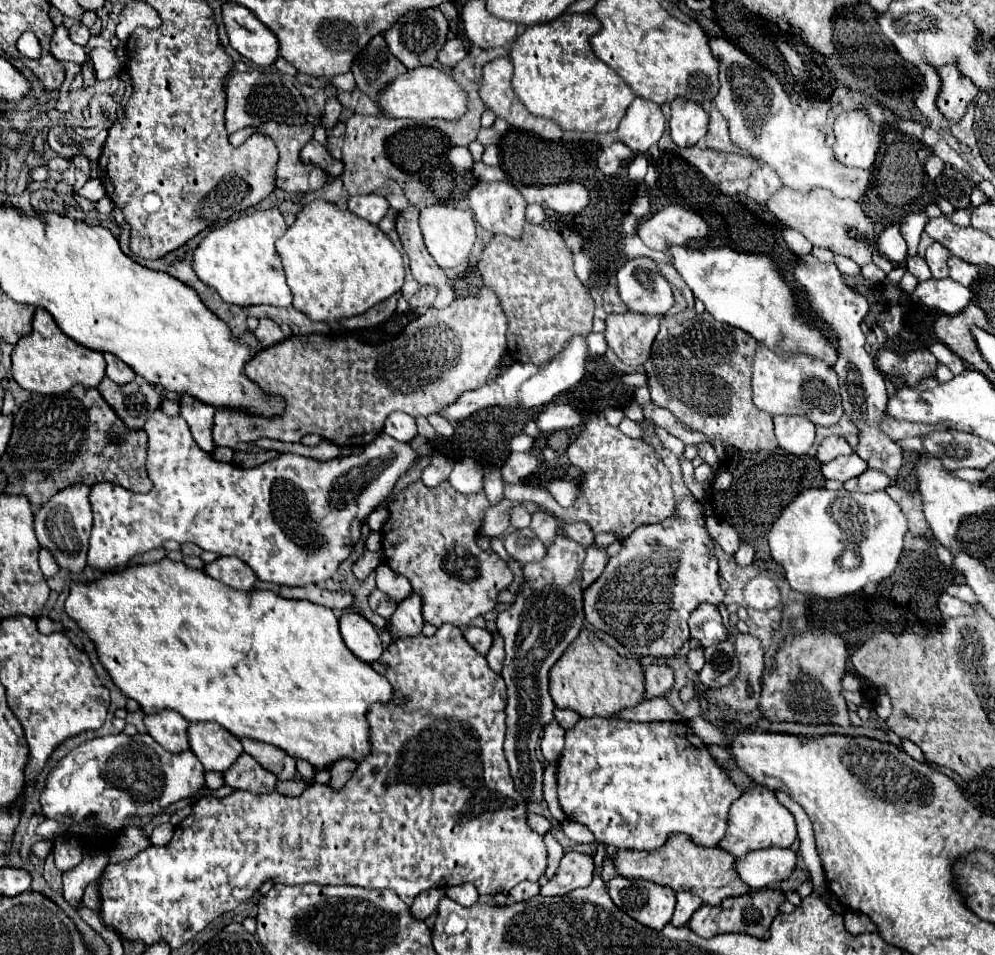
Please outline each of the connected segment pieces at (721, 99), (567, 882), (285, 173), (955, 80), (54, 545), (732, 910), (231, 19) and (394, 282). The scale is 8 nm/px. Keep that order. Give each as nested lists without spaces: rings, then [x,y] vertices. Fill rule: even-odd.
[[[709,37],[709,47],[719,61],[721,87],[715,105],[729,121],[729,133],[735,145],[747,149],[759,163],[771,165],[781,181],[793,189],[823,187],[837,197],[851,197],[855,201],[865,195],[873,171],[847,169],[835,163],[831,147],[825,145],[825,135],[817,127],[807,125],[801,105],[789,97],[775,75],[753,63],[725,37]]]
[[[571,851],[567,855],[563,855],[557,873],[549,879],[549,883],[545,887],[541,887],[541,895],[549,895],[549,897],[565,895],[571,889],[589,885],[591,877],[593,877],[591,855]]]
[[[267,121],[258,127],[249,126],[229,135],[229,141],[233,146],[242,145],[248,137],[261,131],[261,133],[269,135],[277,149],[279,149],[279,165],[277,165],[277,175],[275,175],[275,185],[283,191],[293,191],[293,193],[305,193],[305,191],[315,191],[319,187],[323,187],[327,183],[327,175],[313,165],[305,165],[299,159],[299,151],[301,147],[313,139],[313,125],[311,123],[301,123],[301,125],[289,125],[289,123],[277,123],[277,121]]]
[[[939,67],[937,69],[943,85],[941,85],[941,93],[939,93],[939,109],[943,109],[943,115],[947,119],[961,119],[965,115],[967,103],[979,93],[975,91],[975,85],[971,85],[971,81],[967,81],[967,77],[961,77],[961,73],[953,67]]]
[[[77,483],[67,489],[55,493],[37,513],[35,513],[35,533],[43,547],[47,547],[61,569],[69,573],[81,573],[87,559],[89,549],[89,533],[91,533],[91,505],[89,505],[89,485]]]
[[[759,889],[759,891],[749,891],[741,897],[727,897],[719,907],[713,905],[701,905],[691,921],[689,927],[695,931],[699,937],[713,937],[719,933],[747,933],[759,939],[765,939],[769,935],[769,925],[779,913],[779,905],[785,901],[785,893],[781,889]]]
[[[223,3],[221,11],[231,47],[255,65],[273,65],[279,57],[275,35],[243,5]]]
[[[311,201],[299,213],[295,223],[277,241],[277,253],[283,261],[287,285],[293,293],[293,307],[303,311],[315,321],[337,321],[341,317],[361,315],[373,305],[395,295],[403,285],[403,259],[391,239],[377,227],[371,225],[351,211],[339,209],[335,203]]]

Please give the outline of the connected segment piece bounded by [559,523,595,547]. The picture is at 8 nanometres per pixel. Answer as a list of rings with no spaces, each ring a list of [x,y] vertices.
[[[571,523],[571,525],[567,525],[567,527],[559,529],[559,531],[565,533],[567,537],[571,537],[573,541],[579,541],[585,547],[589,547],[593,543],[593,539],[595,539],[595,535],[593,535],[593,531],[591,531],[591,527],[587,523]]]

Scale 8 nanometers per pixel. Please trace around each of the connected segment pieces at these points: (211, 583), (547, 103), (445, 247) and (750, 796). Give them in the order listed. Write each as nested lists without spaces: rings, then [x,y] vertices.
[[[161,559],[157,563],[149,565],[129,565],[123,569],[123,573],[107,573],[95,581],[83,583],[83,581],[71,581],[69,583],[69,597],[65,601],[67,615],[81,627],[81,631],[93,641],[97,659],[109,673],[115,687],[129,699],[135,699],[143,711],[155,713],[161,707],[169,707],[179,711],[187,721],[215,721],[223,725],[227,731],[231,731],[235,737],[249,737],[255,741],[271,743],[287,751],[291,757],[301,757],[309,761],[311,765],[323,769],[329,767],[333,761],[341,757],[349,757],[355,761],[362,760],[370,753],[367,747],[367,721],[365,713],[375,701],[391,701],[391,685],[379,677],[371,665],[359,661],[345,645],[337,629],[337,617],[331,609],[315,605],[311,601],[295,601],[285,599],[281,595],[275,595],[273,591],[235,591],[227,585],[211,579],[199,569],[187,567],[183,561],[171,561]]]
[[[565,13],[549,23],[527,27],[515,41],[509,59],[515,67],[513,91],[535,115],[555,121],[565,131],[615,131],[635,91],[601,59],[595,57],[589,37],[601,29],[591,13]]]
[[[431,205],[425,209],[419,209],[419,227],[421,227],[429,255],[435,259],[435,263],[441,269],[451,269],[467,261],[475,243],[475,223],[469,211],[453,209],[447,205]]]
[[[757,785],[757,787],[749,787],[741,795],[741,799],[737,799],[731,805],[727,837],[723,837],[719,847],[729,851],[733,857],[745,857],[749,851],[759,851],[759,849],[769,849],[769,847],[791,847],[795,839],[797,839],[797,829],[795,829],[795,819],[789,813],[789,809],[777,801],[775,791]]]

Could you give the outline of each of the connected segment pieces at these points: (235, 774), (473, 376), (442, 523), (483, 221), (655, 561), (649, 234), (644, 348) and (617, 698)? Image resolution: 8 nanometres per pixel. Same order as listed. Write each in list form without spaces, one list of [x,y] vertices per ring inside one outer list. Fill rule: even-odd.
[[[243,753],[229,769],[223,773],[225,785],[231,789],[239,791],[249,791],[249,793],[273,793],[277,785],[277,775],[261,767],[251,755]]]
[[[481,289],[481,295],[479,297],[465,297],[465,299],[455,299],[449,307],[445,309],[429,309],[427,313],[419,315],[415,321],[411,321],[401,333],[399,337],[395,337],[393,341],[389,343],[381,343],[381,345],[363,345],[363,343],[357,343],[357,339],[353,337],[345,337],[345,339],[331,339],[331,337],[325,337],[325,335],[291,335],[287,337],[285,341],[277,343],[277,345],[271,345],[267,349],[261,349],[257,355],[253,355],[253,359],[245,365],[245,375],[267,395],[267,397],[281,397],[281,401],[285,403],[283,411],[279,415],[273,415],[273,417],[259,417],[259,415],[251,415],[251,413],[243,413],[243,409],[231,409],[231,407],[219,407],[217,413],[215,413],[215,427],[213,427],[213,439],[215,439],[215,445],[223,445],[223,447],[235,447],[239,441],[257,441],[261,437],[271,437],[271,439],[281,439],[281,441],[291,441],[291,443],[297,443],[301,441],[303,435],[309,435],[309,433],[317,433],[321,437],[325,437],[327,441],[339,445],[339,447],[365,447],[369,441],[373,441],[381,431],[383,431],[383,423],[387,419],[389,413],[393,411],[405,411],[409,413],[411,417],[429,417],[433,413],[441,413],[443,409],[447,409],[449,405],[453,405],[459,395],[463,391],[469,391],[469,389],[479,389],[487,383],[491,371],[497,367],[499,359],[507,353],[507,345],[505,345],[505,333],[507,333],[507,317],[503,315],[499,303],[497,303],[497,297],[489,291],[489,289]]]
[[[421,481],[409,483],[393,501],[385,505],[389,511],[389,519],[385,521],[381,529],[383,537],[383,561],[389,565],[395,573],[405,575],[413,591],[423,601],[423,617],[427,623],[441,627],[443,623],[451,623],[455,627],[467,625],[471,619],[485,615],[497,605],[499,591],[507,589],[513,583],[513,573],[507,567],[507,563],[497,555],[483,551],[477,543],[485,511],[491,507],[489,499],[483,491],[463,495],[455,491],[447,481],[443,481],[437,487],[425,487]]]
[[[477,183],[469,193],[469,205],[485,231],[521,239],[527,201],[511,183]]]
[[[687,497],[677,505],[677,513],[681,519],[665,519],[655,525],[641,525],[635,529],[623,543],[619,555],[611,557],[603,575],[585,589],[585,617],[587,621],[611,637],[615,637],[629,653],[637,657],[653,657],[653,659],[673,659],[683,643],[689,641],[687,619],[697,609],[699,603],[721,603],[725,599],[725,591],[719,585],[719,565],[709,533],[705,531],[703,509],[701,503],[693,497]]]
[[[669,205],[645,219],[639,227],[641,241],[655,249],[665,251],[665,243],[687,245],[691,239],[707,235],[707,223],[691,209]]]
[[[627,311],[623,315],[609,315],[605,339],[615,355],[633,367],[639,367],[647,361],[651,343],[659,333],[659,317],[657,315],[641,315]]]
[[[583,629],[553,665],[549,673],[549,691],[559,709],[571,709],[581,717],[611,717],[619,709],[633,707],[643,699],[645,679],[637,659],[621,659],[617,651],[605,645],[589,629]]]

